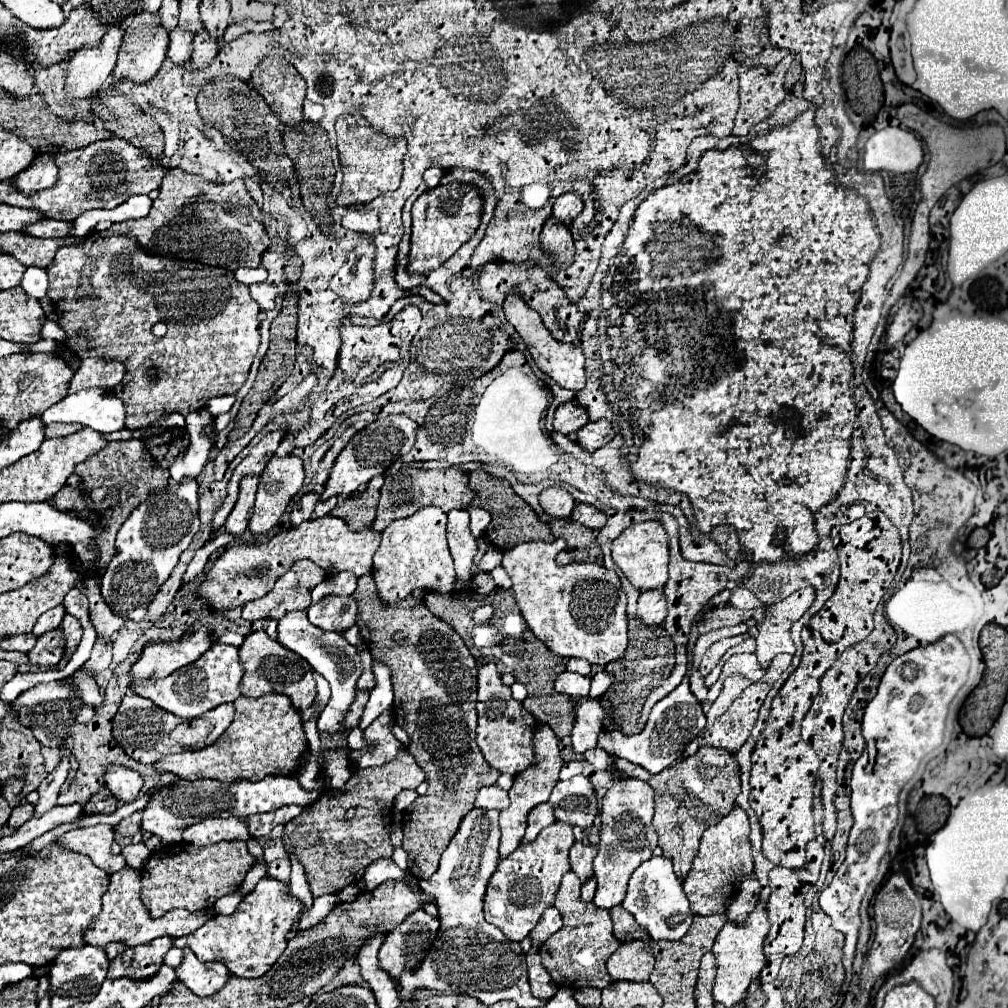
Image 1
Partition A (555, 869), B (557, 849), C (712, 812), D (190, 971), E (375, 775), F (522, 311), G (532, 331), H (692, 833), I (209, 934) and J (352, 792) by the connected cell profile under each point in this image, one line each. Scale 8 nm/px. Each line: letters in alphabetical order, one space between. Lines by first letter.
A B
C H
D
E J
F G
I

